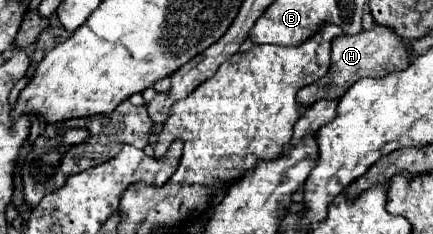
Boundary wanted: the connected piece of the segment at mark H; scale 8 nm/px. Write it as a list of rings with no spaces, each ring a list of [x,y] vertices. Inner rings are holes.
[[[373,24],[371,30],[361,30],[353,36],[337,36],[331,42],[331,66],[327,74],[315,84],[305,86],[299,92],[299,102],[311,106],[321,98],[341,98],[353,82],[363,76],[385,76],[387,72],[407,68],[411,62],[409,42],[395,34],[393,28],[383,24]]]

